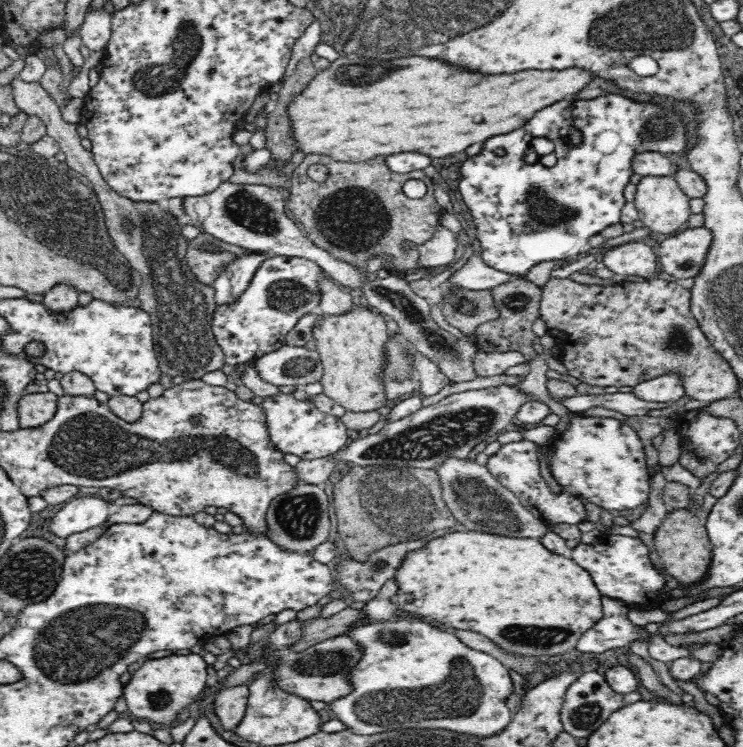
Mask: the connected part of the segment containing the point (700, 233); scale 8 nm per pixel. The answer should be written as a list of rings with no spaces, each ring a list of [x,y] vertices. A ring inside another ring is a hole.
[[[704,227],[681,229],[659,238],[660,268],[669,277],[694,278],[712,244],[711,232]]]

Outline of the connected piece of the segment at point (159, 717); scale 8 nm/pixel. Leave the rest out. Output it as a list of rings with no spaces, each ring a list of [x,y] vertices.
[[[173,654],[146,662],[134,676],[130,684],[123,688],[128,706],[128,715],[169,727],[180,708],[195,702],[195,696],[207,685],[207,665],[201,655]]]

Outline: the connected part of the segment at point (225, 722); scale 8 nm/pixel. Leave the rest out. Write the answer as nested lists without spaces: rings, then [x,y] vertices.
[[[248,684],[226,688],[214,696],[214,716],[220,721],[220,726],[224,731],[233,731],[242,722],[246,714],[248,697]]]

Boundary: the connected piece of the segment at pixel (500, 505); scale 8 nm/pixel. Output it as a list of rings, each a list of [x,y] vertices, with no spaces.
[[[447,456],[432,469],[440,483],[444,506],[452,513],[453,520],[464,526],[464,531],[534,540],[542,540],[551,532],[551,527],[526,510],[519,496],[502,485],[484,465],[467,458]]]

